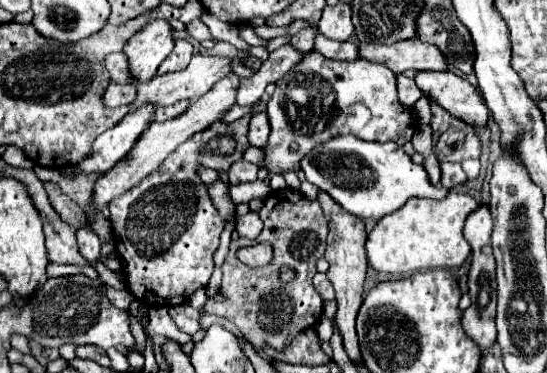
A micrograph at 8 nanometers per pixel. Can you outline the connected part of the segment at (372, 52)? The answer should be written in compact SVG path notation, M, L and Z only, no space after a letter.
M409 39L393 45L375 45L375 43L359 43L361 57L373 63L383 63L395 73L403 73L407 69L415 71L449 71L449 61L441 53L439 47L423 43L421 39Z

